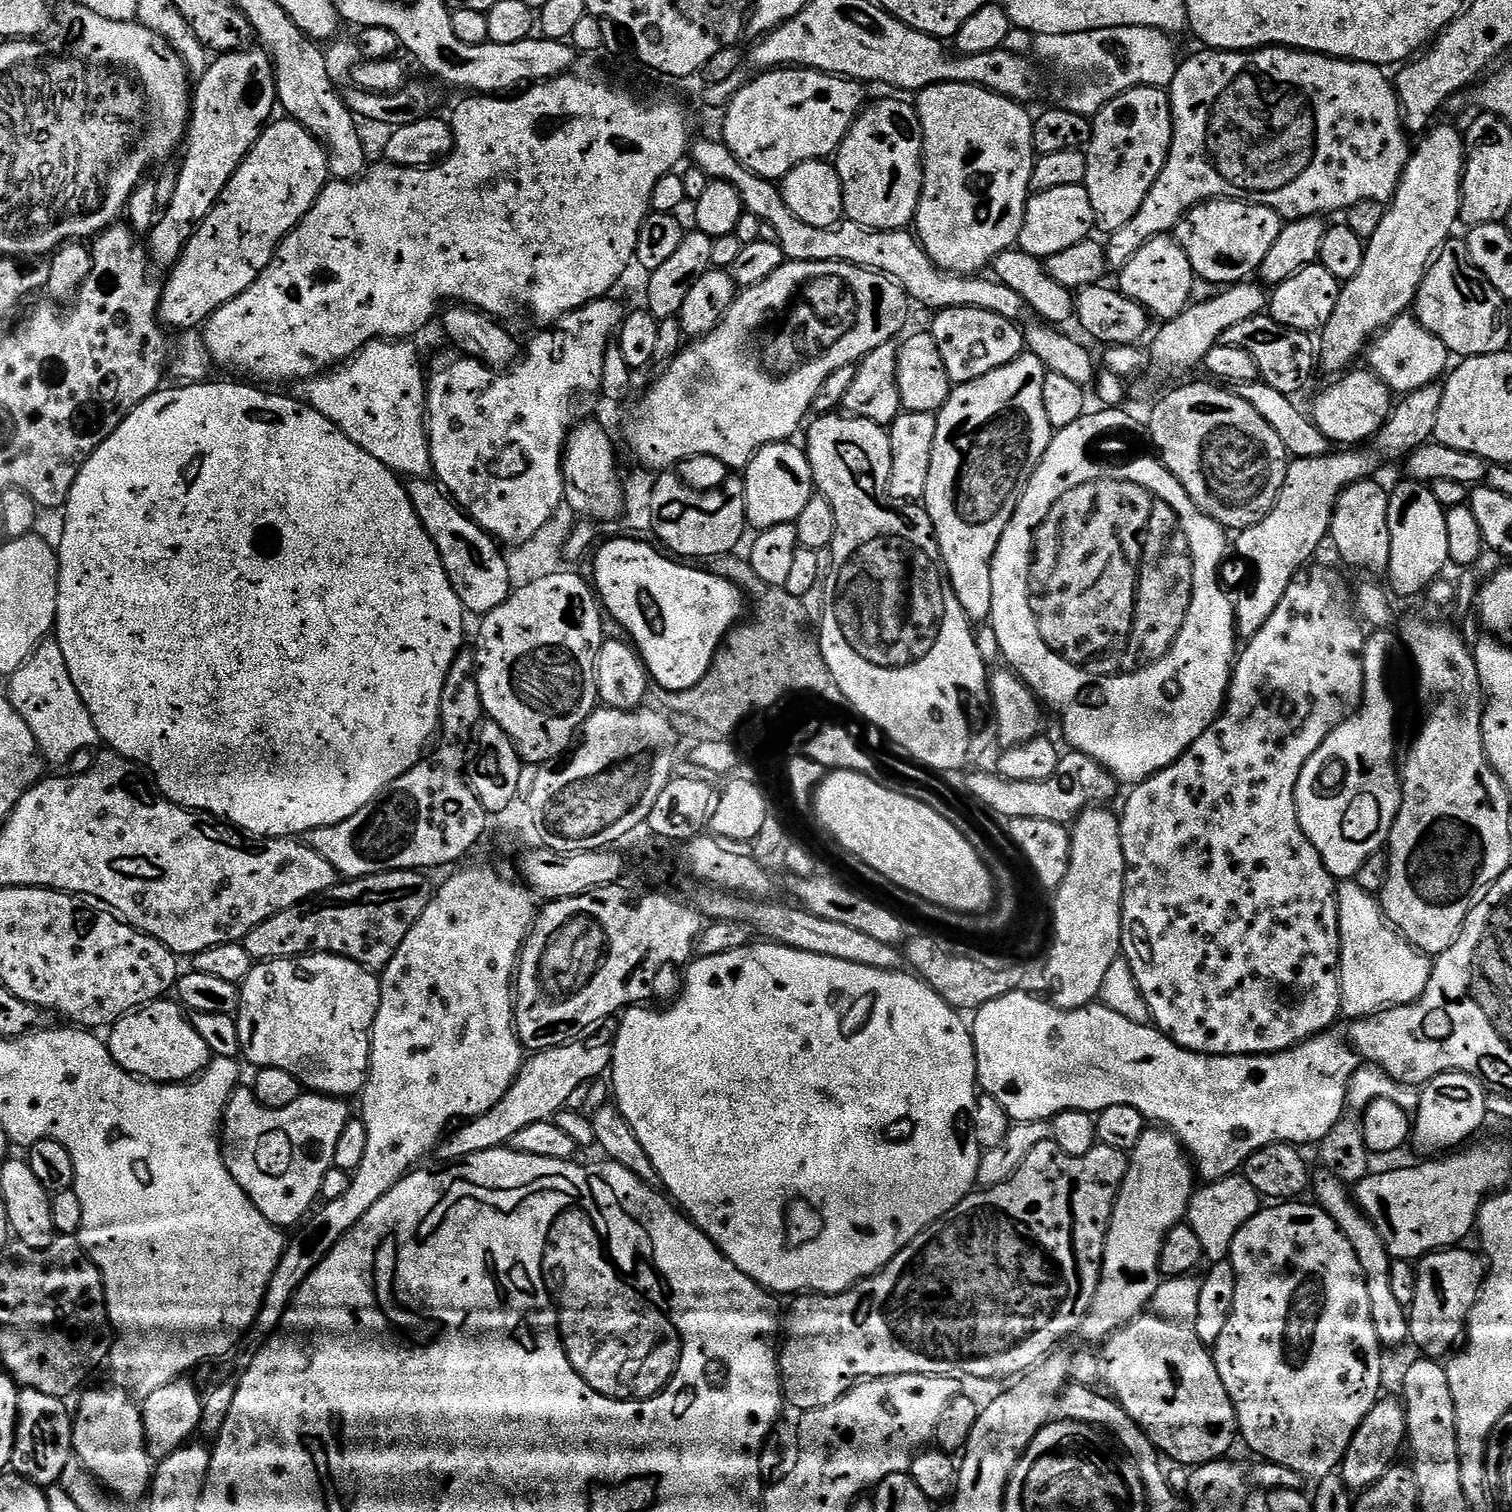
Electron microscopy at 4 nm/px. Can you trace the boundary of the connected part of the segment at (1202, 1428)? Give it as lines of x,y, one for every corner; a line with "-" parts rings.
1141,1314
1117,1332
1112,1333
1107,1340
1103,1341
1102,1348
1104,1348
1104,1352
1102,1351
1102,1380
1105,1385
1108,1383
1109,1389
1107,1388
1107,1391
1124,1407
1126,1414
1130,1414
1130,1418
1134,1418
1134,1422
1138,1422
1138,1426
1142,1426
1142,1430
1150,1438
1150,1442
1154,1442
1157,1450
1167,1459
1169,1456
1172,1462
1180,1466
1199,1466
1209,1464
1212,1460
1227,1457
1231,1453
1228,1451
1231,1450
1232,1443
1237,1443
1238,1440
1236,1411
1230,1402
1230,1394
1226,1394
1226,1386
1222,1386
1222,1378
1218,1378
1216,1361
1209,1345
1203,1344
1191,1327
1175,1324
1173,1320
1163,1320
1155,1314

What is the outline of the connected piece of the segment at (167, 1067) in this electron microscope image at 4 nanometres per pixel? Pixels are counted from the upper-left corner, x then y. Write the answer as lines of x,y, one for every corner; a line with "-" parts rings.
172,998
154,1000
135,1012
128,1013
111,1025
108,1034
106,1043
114,1062
118,1062
118,1066
122,1066
122,1070
126,1070
132,1076
151,1080
154,1084
195,1081
213,1057
202,1034
194,1030
185,1009

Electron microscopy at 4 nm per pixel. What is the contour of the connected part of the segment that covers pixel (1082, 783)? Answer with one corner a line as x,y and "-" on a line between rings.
1075,750
1063,753
1050,778
1042,778
1042,782
1014,782
997,776
995,771
972,772
968,776
968,792
976,800
981,800
986,807
1005,821
1018,818
1042,818
1046,822
1054,822
1065,826
1071,825
1087,808
1096,805
1104,806
1116,796
1118,781
1094,758

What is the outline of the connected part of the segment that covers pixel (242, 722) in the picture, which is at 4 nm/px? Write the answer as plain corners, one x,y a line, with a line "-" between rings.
184,384
183,386
161,387
159,392
143,400
130,415
123,420
94,450
94,454
82,466
78,478
68,495
68,502
62,509
64,515
64,533
58,543
60,557
60,581
58,582
58,610
54,639
62,650
62,658
66,658
66,670
70,670
70,678
86,706
90,710
90,718
94,718
94,726
98,730
101,741
117,756
141,769
148,768
150,775
156,779
155,787
164,799
178,804
182,808
190,808
194,812
207,814
221,822
235,826
239,831
252,838
300,838
315,828
334,826
362,810
366,802
370,802
390,782
402,778
425,755
429,747
428,739
437,735
440,727
440,703
442,702
442,686
448,677
450,666
456,655
465,647
464,619
466,613
458,594
454,594
454,586
450,586
450,578
442,566
442,558
438,554
432,536
426,534
418,514
408,497
405,481
392,472
378,458
366,454
362,446
350,442
330,418
322,418
318,410
306,406
301,400
288,396
275,396
272,392
263,392
263,387
248,384

